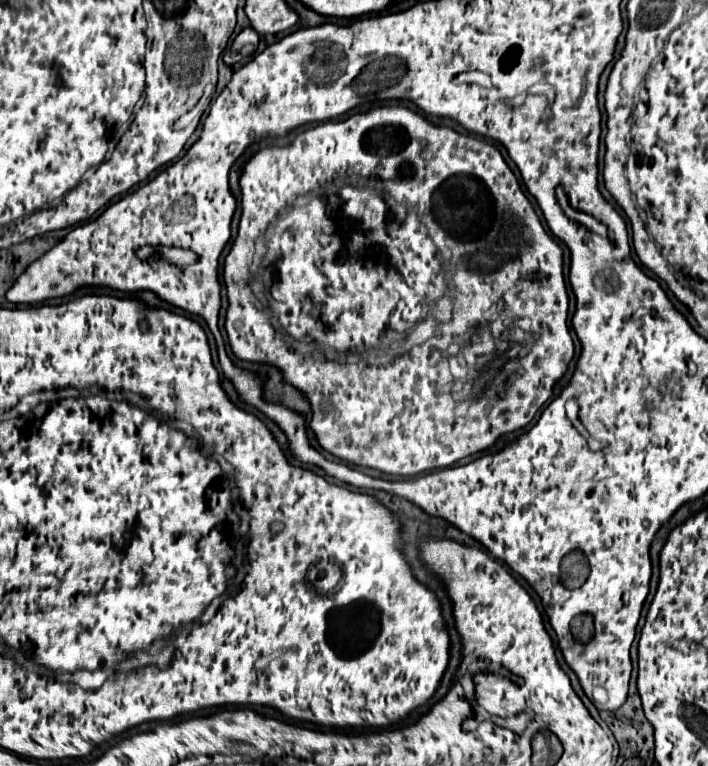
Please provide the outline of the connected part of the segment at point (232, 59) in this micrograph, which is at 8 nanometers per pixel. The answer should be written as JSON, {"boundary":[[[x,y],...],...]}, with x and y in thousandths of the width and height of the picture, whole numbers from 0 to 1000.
{"boundary":[[[346,35],[329,54],[329,59],[321,64],[321,69],[315,72],[315,80],[321,85],[332,85],[332,82],[340,82],[346,77],[352,77],[360,64],[363,64],[363,56],[366,56],[366,46],[357,35]]]}

